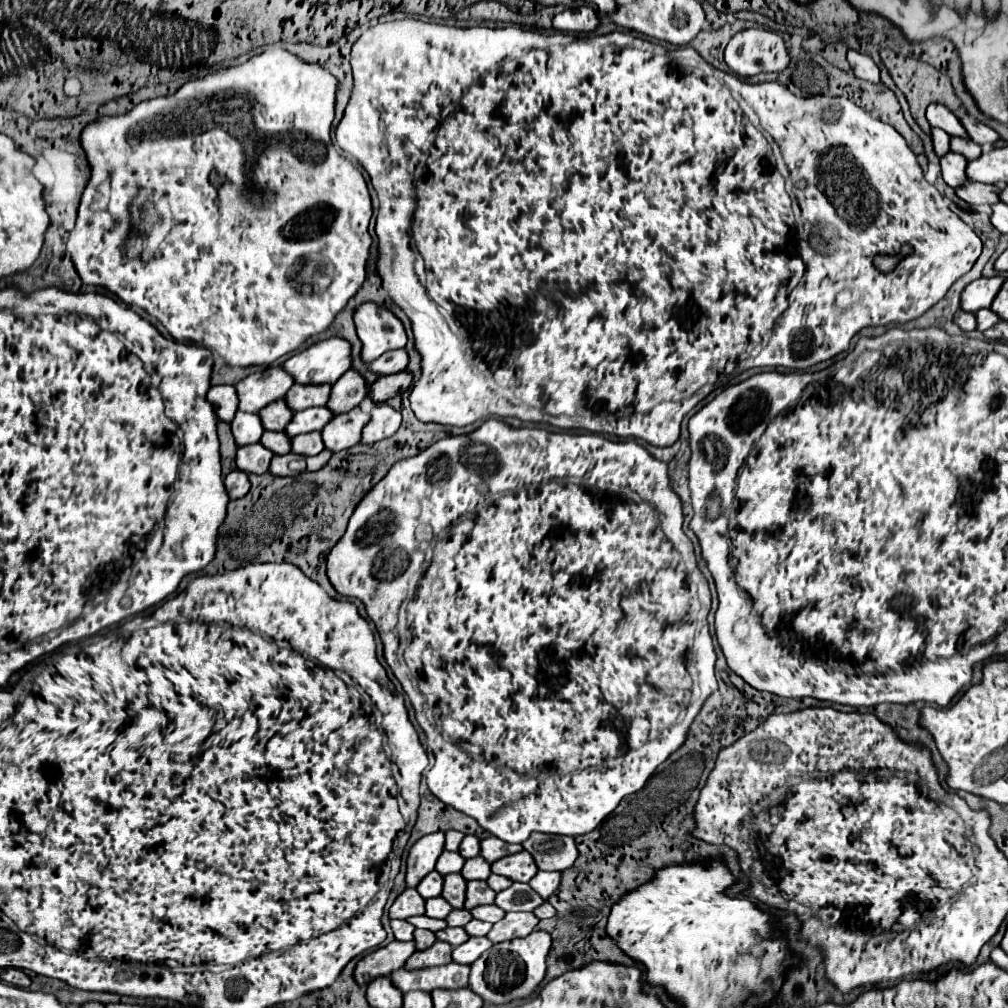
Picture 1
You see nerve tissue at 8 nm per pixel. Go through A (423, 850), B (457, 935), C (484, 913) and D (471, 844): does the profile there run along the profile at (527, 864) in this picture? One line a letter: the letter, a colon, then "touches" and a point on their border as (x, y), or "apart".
A: apart
B: apart
C: apart
D: apart

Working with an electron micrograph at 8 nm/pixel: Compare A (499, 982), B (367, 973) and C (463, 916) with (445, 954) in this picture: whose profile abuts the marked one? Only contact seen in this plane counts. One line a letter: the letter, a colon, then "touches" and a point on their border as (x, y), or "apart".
A: apart
B: touches (408, 958)
C: apart

